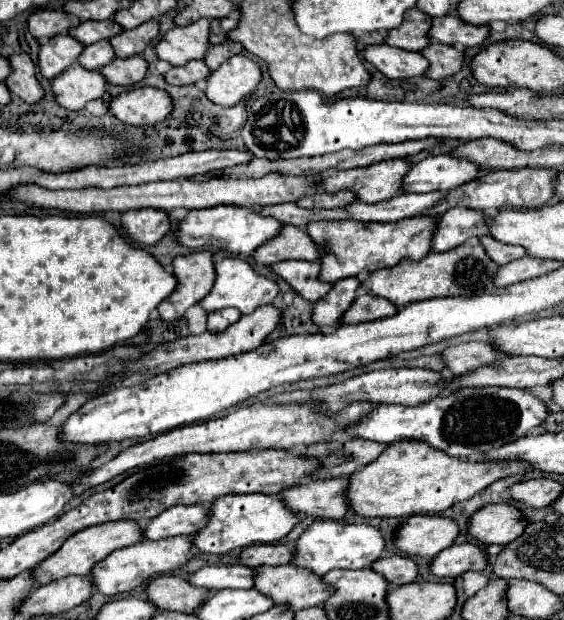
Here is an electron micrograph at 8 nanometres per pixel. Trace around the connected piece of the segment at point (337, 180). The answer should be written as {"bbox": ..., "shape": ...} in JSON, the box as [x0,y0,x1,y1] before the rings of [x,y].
{"bbox":[320,159,412,203],"shape":[[[388,159],[368,167],[330,171],[320,189],[354,191],[364,203],[380,203],[402,193],[402,181],[404,175],[408,175],[408,167],[412,167],[412,163],[406,159]]]}

